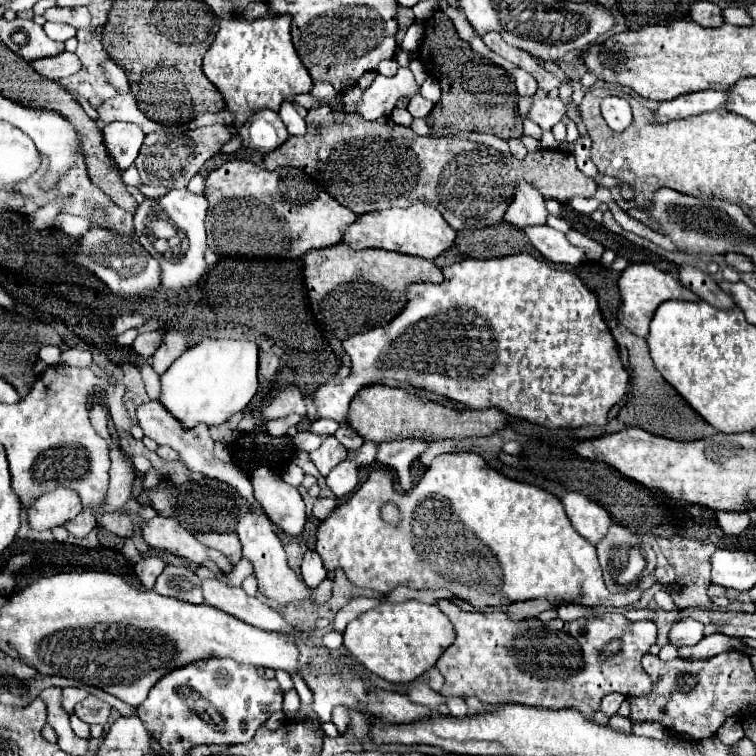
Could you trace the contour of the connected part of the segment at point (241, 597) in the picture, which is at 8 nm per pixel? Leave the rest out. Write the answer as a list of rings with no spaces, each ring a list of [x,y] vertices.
[[[204,578],[202,580],[202,594],[204,602],[244,620],[262,630],[278,630],[288,632],[292,626],[268,604],[260,602],[254,596],[248,596],[242,588],[230,586],[218,578]]]

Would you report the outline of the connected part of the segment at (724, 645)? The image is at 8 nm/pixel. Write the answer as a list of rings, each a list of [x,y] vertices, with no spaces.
[[[710,634],[710,636],[704,636],[698,646],[692,646],[692,648],[682,648],[680,654],[682,658],[690,658],[690,660],[706,660],[706,658],[712,658],[714,654],[722,654],[726,650],[742,650],[744,644],[738,640],[738,638],[732,638],[732,636],[724,636],[724,634]]]

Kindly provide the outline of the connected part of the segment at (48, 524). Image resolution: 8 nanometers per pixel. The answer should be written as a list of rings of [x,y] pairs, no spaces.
[[[54,488],[52,492],[42,494],[28,508],[28,524],[34,530],[48,530],[54,526],[62,526],[80,514],[82,504],[74,490]]]

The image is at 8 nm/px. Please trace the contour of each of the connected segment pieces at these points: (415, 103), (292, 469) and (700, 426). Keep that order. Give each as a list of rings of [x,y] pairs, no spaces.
[[[420,94],[414,96],[414,98],[410,98],[410,102],[408,102],[408,112],[410,112],[414,118],[426,118],[432,108],[434,108],[434,104],[432,104],[430,100],[422,98]]]
[[[288,464],[286,472],[282,474],[282,478],[292,484],[292,486],[300,486],[302,480],[304,480],[304,470],[298,466],[298,464]]]
[[[622,324],[612,328],[612,336],[618,346],[628,348],[628,362],[632,368],[630,376],[630,388],[626,394],[626,404],[618,414],[618,420],[628,426],[638,426],[650,434],[672,438],[672,440],[700,440],[714,436],[716,430],[706,424],[698,412],[690,408],[690,404],[662,378],[662,374],[656,370],[650,354],[648,354],[648,344],[644,338],[632,334],[626,330]]]

